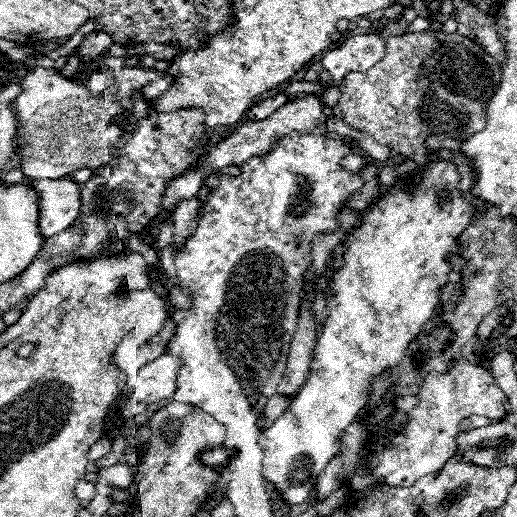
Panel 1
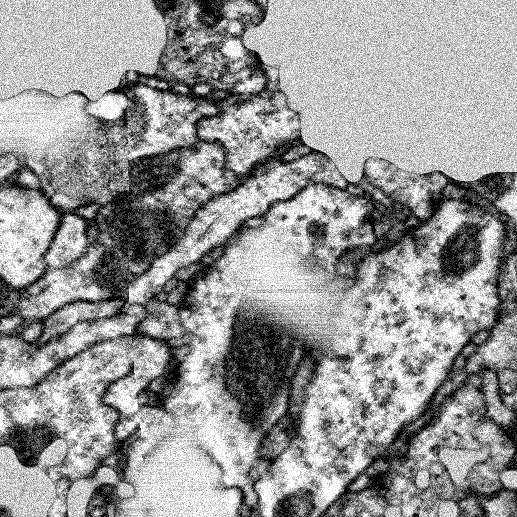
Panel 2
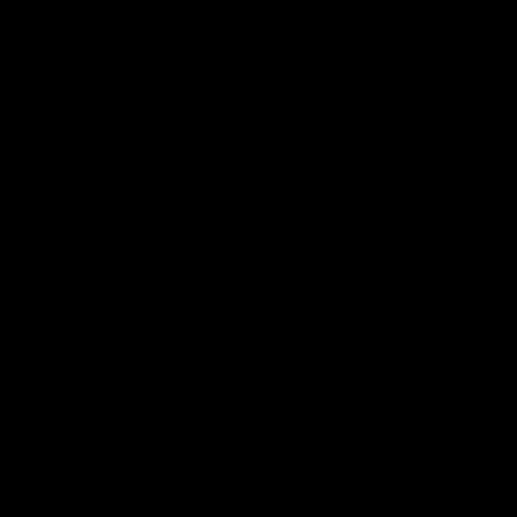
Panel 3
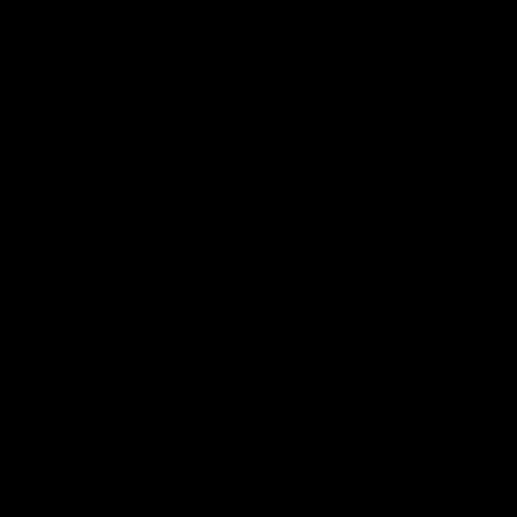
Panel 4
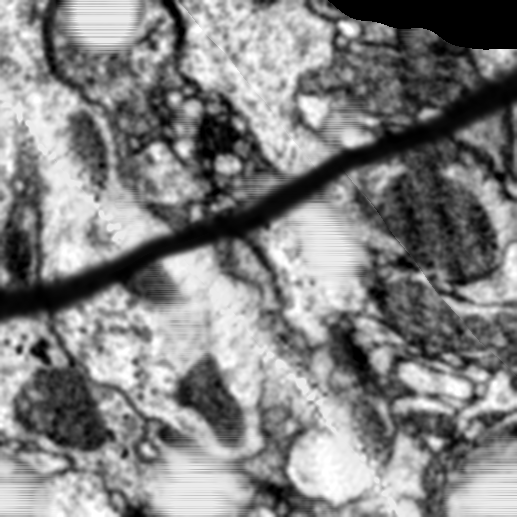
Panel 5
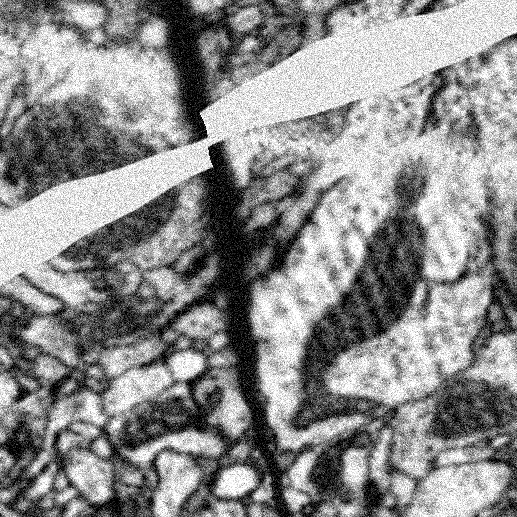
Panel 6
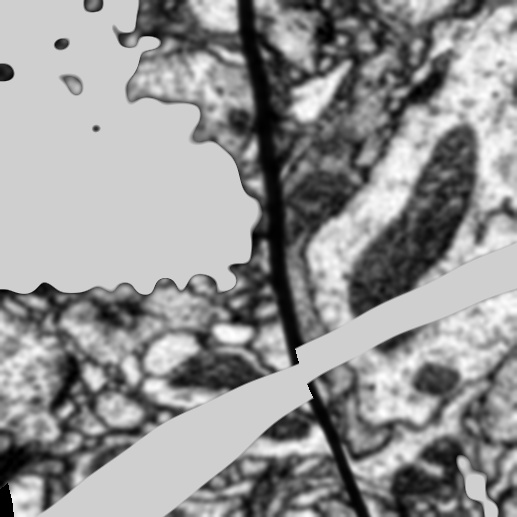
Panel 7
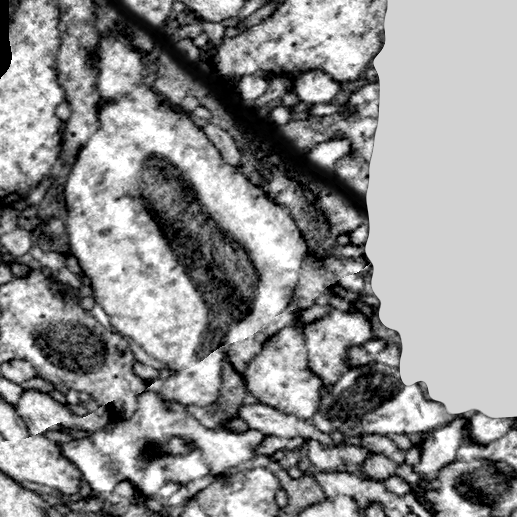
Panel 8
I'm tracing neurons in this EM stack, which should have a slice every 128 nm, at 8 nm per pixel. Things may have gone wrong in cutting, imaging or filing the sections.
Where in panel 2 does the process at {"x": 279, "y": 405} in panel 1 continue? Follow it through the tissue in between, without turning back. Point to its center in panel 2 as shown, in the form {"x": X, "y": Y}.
{"x": 275, "y": 444}

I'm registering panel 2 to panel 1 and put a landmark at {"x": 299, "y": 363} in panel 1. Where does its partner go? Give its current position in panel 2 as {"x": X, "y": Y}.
{"x": 301, "y": 415}

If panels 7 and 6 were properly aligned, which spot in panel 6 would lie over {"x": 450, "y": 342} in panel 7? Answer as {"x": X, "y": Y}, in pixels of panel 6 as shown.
{"x": 377, "y": 374}

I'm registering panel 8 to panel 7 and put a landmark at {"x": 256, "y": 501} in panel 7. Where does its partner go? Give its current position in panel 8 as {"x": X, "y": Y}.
{"x": 376, "y": 477}

